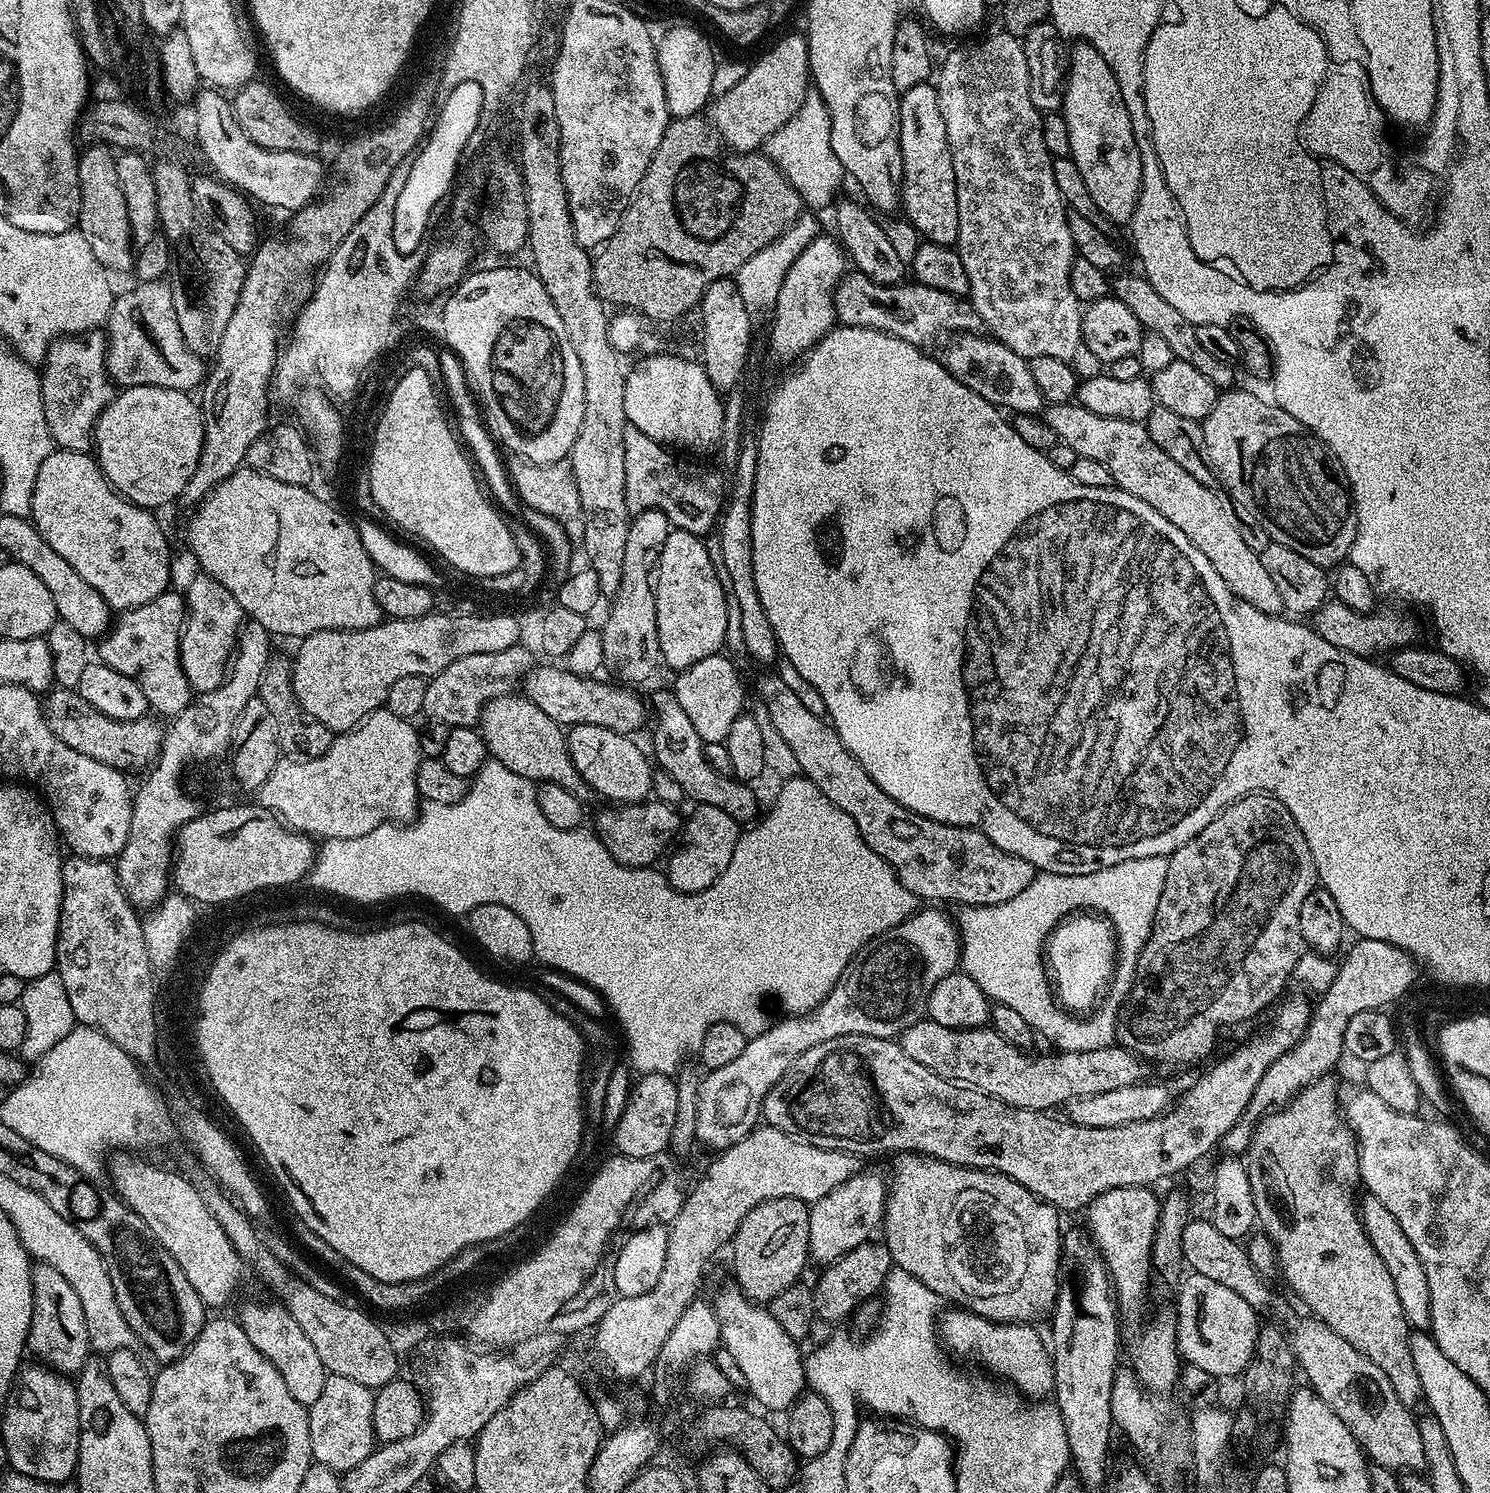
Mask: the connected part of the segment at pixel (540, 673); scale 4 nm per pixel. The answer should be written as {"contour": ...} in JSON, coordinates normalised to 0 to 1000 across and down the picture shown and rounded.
{"contour":[[[365,443],[363,446],[358,446],[355,449],[350,455],[351,466],[354,467],[356,470],[358,470],[358,473],[361,473],[361,476],[364,476],[364,478],[369,478],[369,481],[373,485],[377,486],[383,486],[385,485],[395,485],[396,486],[407,486],[413,490],[418,490],[419,492],[426,491],[426,488],[430,488],[432,485],[432,474],[434,477],[434,472],[426,466],[426,463],[422,462],[421,460],[417,459],[415,457],[410,457],[407,458],[403,454],[398,454],[397,453],[389,453],[384,451],[381,447],[374,446],[370,443]]]}

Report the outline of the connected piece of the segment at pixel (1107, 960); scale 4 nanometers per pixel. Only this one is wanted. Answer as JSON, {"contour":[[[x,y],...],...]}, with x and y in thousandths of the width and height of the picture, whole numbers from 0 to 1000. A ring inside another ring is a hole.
{"contour":[[[727,606],[723,610],[707,617],[703,629],[701,630],[701,636],[697,640],[697,646],[705,655],[709,670],[720,679],[727,678],[725,677],[730,674],[732,676],[739,669],[738,664],[744,661],[746,649],[749,647],[749,624],[742,612],[735,607]]]}

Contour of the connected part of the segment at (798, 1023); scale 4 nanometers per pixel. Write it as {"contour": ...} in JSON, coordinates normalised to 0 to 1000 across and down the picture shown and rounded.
{"contour":[[[620,607],[615,610],[611,615],[608,615],[605,618],[603,618],[603,620],[600,620],[597,623],[593,624],[591,627],[588,627],[582,634],[578,636],[572,643],[568,647],[568,650],[562,655],[562,658],[557,663],[556,668],[552,670],[550,674],[545,678],[539,679],[532,679],[519,687],[518,689],[511,690],[507,694],[503,696],[501,703],[498,703],[498,706],[495,706],[495,709],[493,709],[493,711],[489,712],[488,714],[477,716],[474,719],[475,721],[470,723],[470,729],[468,730],[468,750],[467,754],[467,762],[470,767],[473,766],[475,769],[481,769],[480,770],[485,770],[493,768],[493,765],[498,765],[498,762],[503,761],[505,757],[509,755],[511,750],[513,743],[513,736],[515,731],[524,723],[528,719],[528,717],[530,717],[530,714],[534,711],[542,702],[545,702],[547,699],[551,699],[555,697],[559,697],[563,694],[589,694],[593,697],[603,695],[610,687],[616,685],[621,680],[623,674],[623,667],[627,663],[627,660],[632,654],[636,654],[638,651],[642,650],[644,644],[644,626],[642,623],[640,614],[636,614],[634,611],[630,611],[630,608]]]}

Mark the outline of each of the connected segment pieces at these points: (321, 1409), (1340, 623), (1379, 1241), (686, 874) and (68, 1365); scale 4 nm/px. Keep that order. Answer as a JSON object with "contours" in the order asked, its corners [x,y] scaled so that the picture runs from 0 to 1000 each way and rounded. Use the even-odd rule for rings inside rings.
{"contours":[[[[221,921],[213,939],[206,941],[208,971],[211,980],[230,987],[248,977],[254,967],[251,960],[250,934],[250,930],[238,926],[238,923]]],[[[896,401],[883,408],[879,418],[888,429],[893,430],[893,433],[898,433],[898,435],[919,441],[926,440],[926,437],[934,438],[938,434],[944,434],[950,429],[948,428],[950,426],[950,417],[940,410],[909,410]]],[[[915,800],[912,802],[911,811],[913,818],[915,820],[917,827],[925,837],[925,843],[930,845],[930,851],[933,851],[933,856],[936,856],[936,864],[938,866],[938,872],[941,872],[941,880],[944,880],[946,890],[960,890],[960,885],[960,861],[957,859],[957,851],[954,851],[954,845],[952,840],[949,840],[949,835],[946,835],[946,829],[941,827],[941,821],[938,821],[938,816],[925,805],[925,802]]],[[[469,539],[465,542],[459,552],[460,564],[452,572],[447,581],[448,590],[456,598],[468,598],[481,591],[490,579],[497,558],[496,552],[486,543],[473,539]]],[[[25,846],[21,851],[21,863],[23,864],[23,877],[19,891],[18,905],[37,919],[46,923],[55,918],[60,908],[62,900],[59,893],[58,880],[55,880],[55,872],[47,862],[47,859],[36,851],[36,848]]]]}

